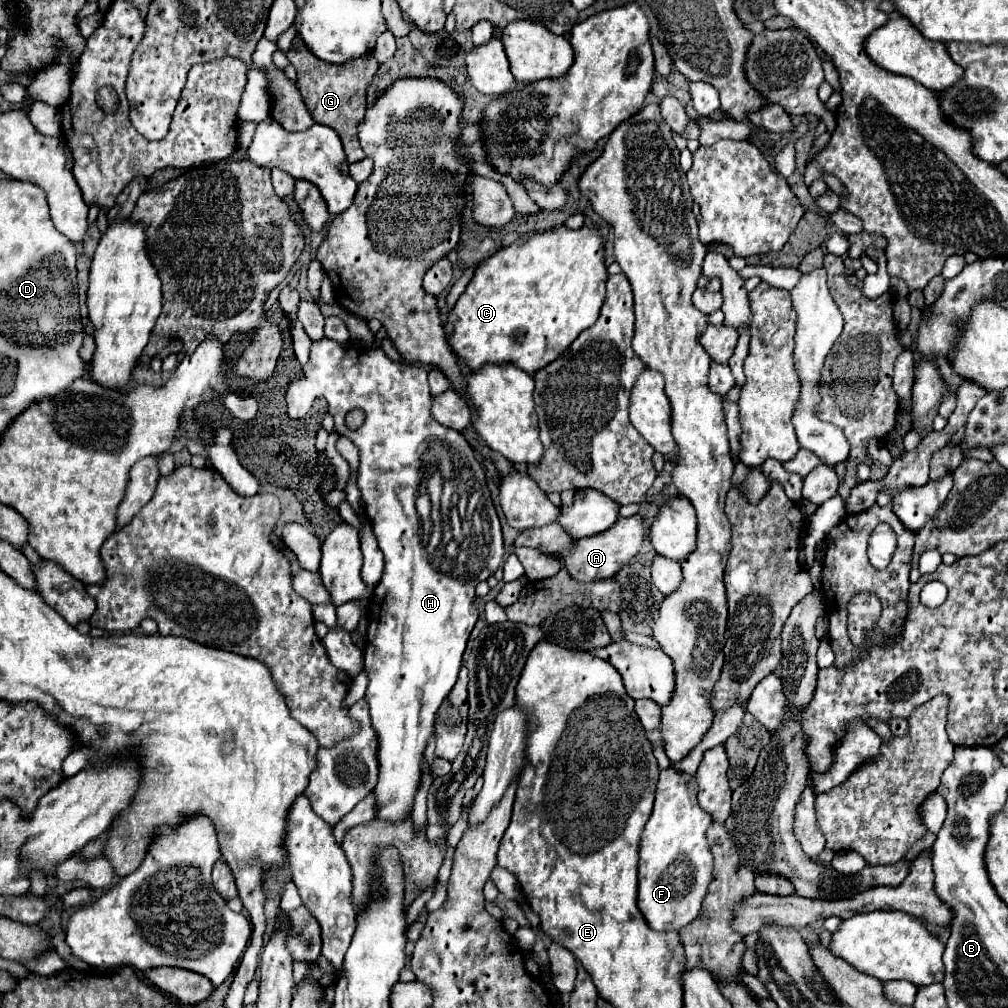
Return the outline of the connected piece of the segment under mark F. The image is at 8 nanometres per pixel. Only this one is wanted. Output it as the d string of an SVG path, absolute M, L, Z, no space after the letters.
M673 766L661 770L653 814L641 834L639 896L637 904L653 930L681 930L701 910L713 874L713 854L707 842L707 828L713 818L699 808L695 776L681 774Z

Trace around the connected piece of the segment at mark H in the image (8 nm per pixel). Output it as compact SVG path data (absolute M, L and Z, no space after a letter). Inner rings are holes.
M321 338L311 346L311 358L303 366L303 378L293 382L287 392L287 414L291 418L303 418L311 408L315 398L325 398L329 404L329 414L335 420L335 428L339 434L347 436L359 450L359 470L357 470L357 488L361 492L361 500L365 504L365 514L373 526L379 550L385 556L385 570L381 582L375 586L371 604L369 604L369 630L367 630L367 646L365 654L365 672L369 676L369 692L365 692L365 700L369 704L371 726L377 734L379 750L379 782L373 790L377 820L403 822L411 816L413 798L421 786L423 774L423 754L427 742L435 730L435 712L451 692L457 682L457 674L461 668L461 656L467 644L467 638L477 622L477 606L475 606L475 586L499 568L503 558L503 534L493 502L485 502L489 510L489 534L493 534L493 546L489 546L489 558L485 558L485 570L477 574L477 578L449 578L449 574L441 574L441 570L433 570L433 562L429 562L429 554L425 554L425 546L421 544L421 524L415 510L417 488L421 480L421 456L429 450L433 440L443 440L451 448L461 452L461 478L465 482L473 482L473 490L481 490L485 494L485 474L479 460L473 454L473 448L453 428L441 426L431 416L431 394L427 384L427 370L421 366L397 364L387 358L381 348L371 348L367 352L357 350L353 344L337 344L329 338ZM351 408L361 408L365 412L365 422L359 430L349 430L345 426L345 414Z

